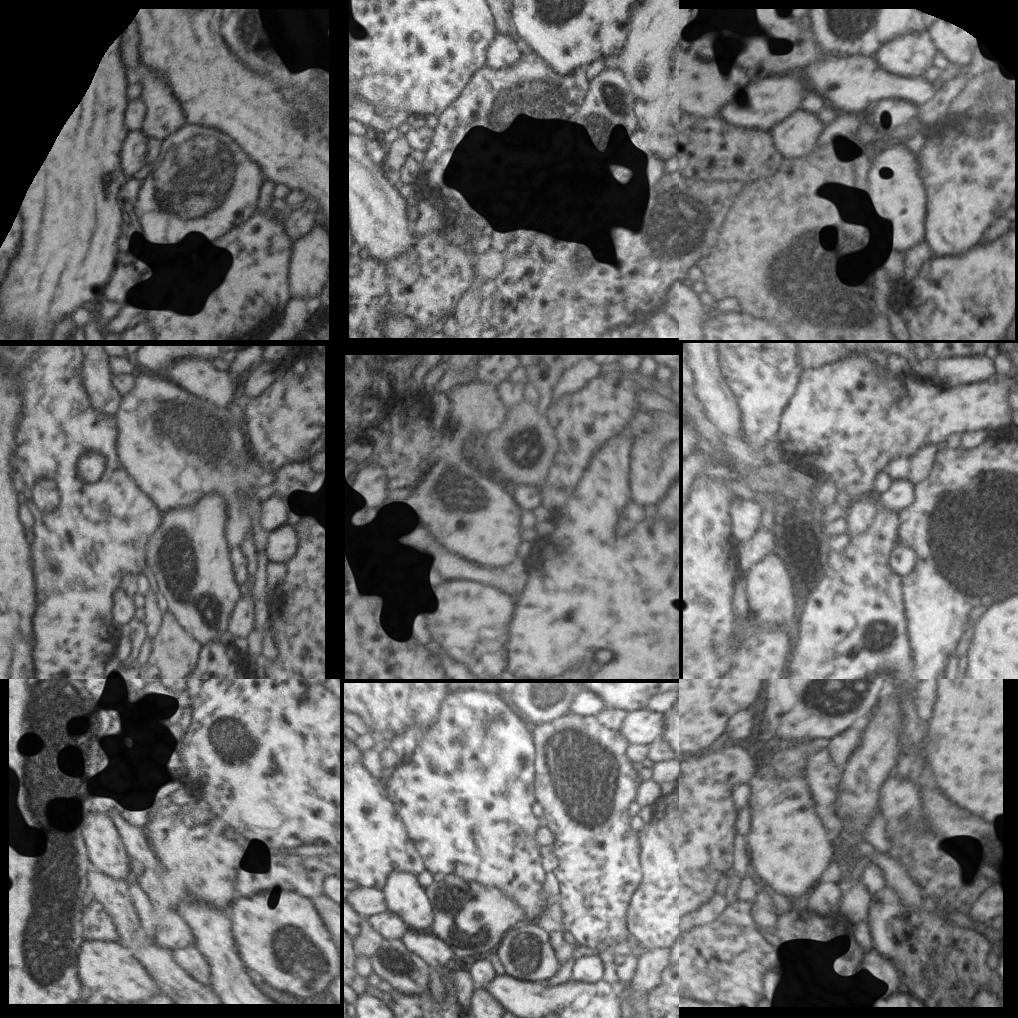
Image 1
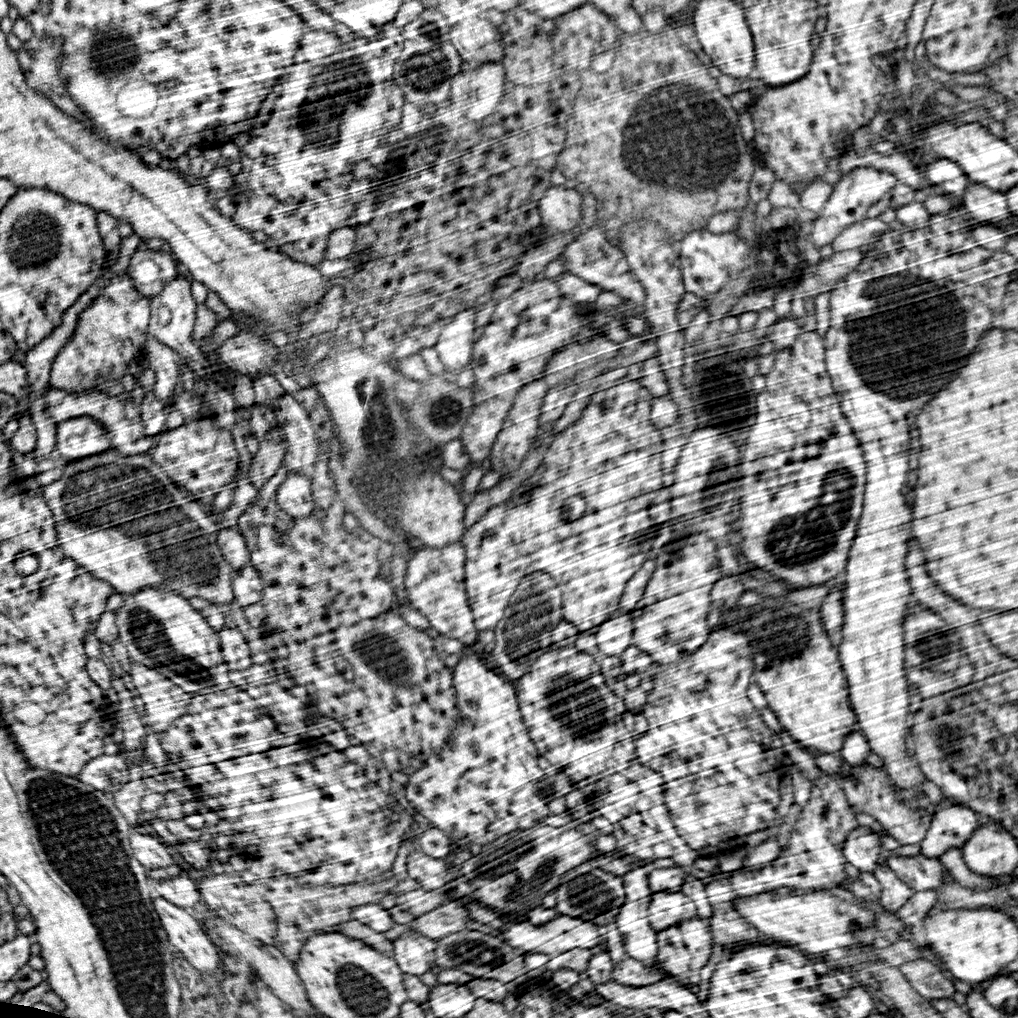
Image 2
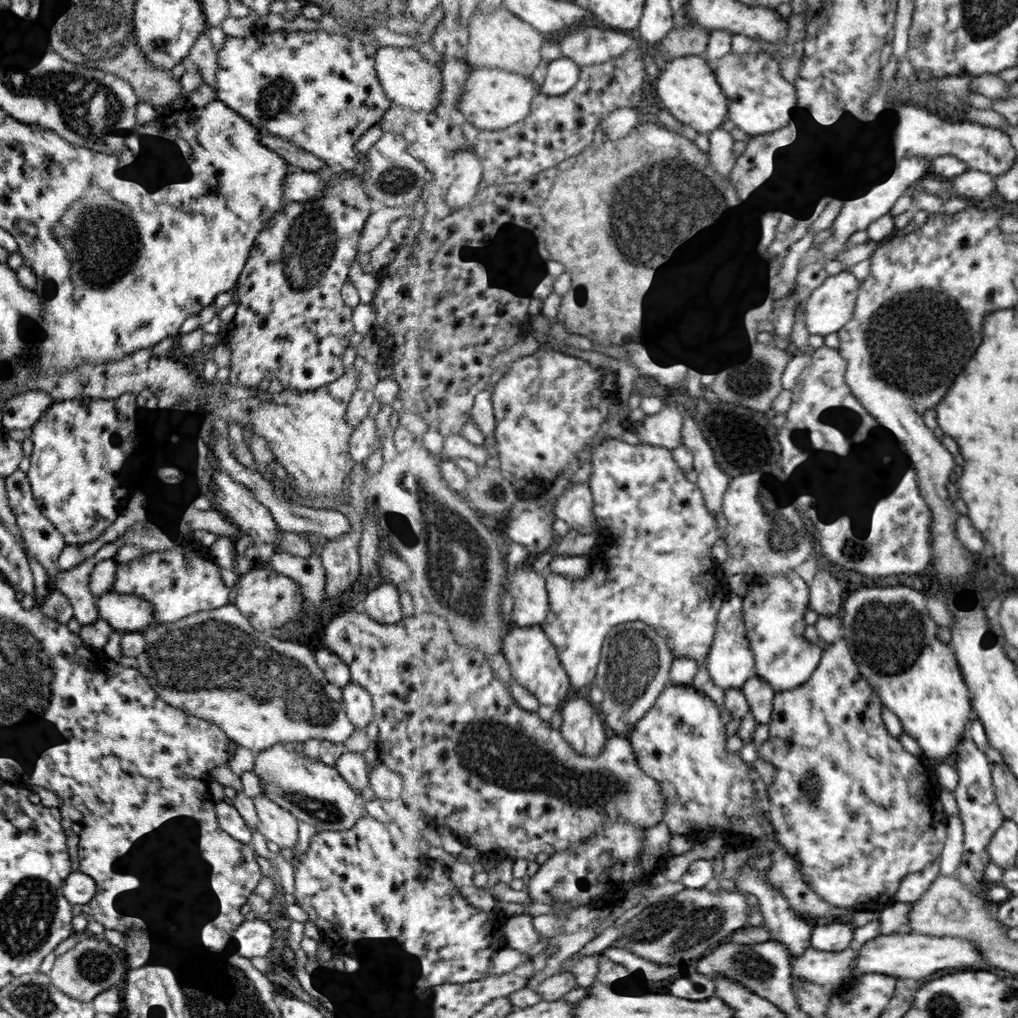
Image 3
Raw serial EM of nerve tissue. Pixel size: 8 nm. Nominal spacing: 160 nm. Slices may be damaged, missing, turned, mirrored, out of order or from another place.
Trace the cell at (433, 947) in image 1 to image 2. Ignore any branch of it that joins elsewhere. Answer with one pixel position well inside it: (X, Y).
(447, 920)

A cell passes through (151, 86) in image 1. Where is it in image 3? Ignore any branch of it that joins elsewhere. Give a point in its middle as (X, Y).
(21, 412)

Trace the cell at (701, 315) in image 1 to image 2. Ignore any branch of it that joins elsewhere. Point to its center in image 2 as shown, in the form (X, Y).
(561, 208)

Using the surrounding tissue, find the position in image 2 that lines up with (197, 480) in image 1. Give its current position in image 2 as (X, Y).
(130, 541)

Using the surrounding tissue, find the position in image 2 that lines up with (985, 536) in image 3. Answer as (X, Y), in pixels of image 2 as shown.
(921, 544)

